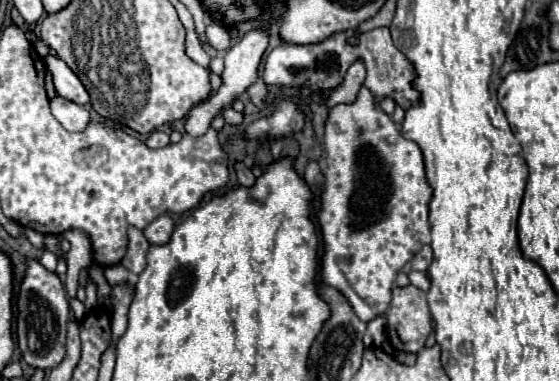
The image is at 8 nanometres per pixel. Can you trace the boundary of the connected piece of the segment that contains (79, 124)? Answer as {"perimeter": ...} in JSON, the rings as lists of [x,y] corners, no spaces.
{"perimeter":[[[54,97],[50,101],[50,109],[52,109],[52,115],[66,131],[84,131],[90,121],[90,113],[86,111],[86,107],[76,105],[74,101],[68,101],[62,97]]]}

